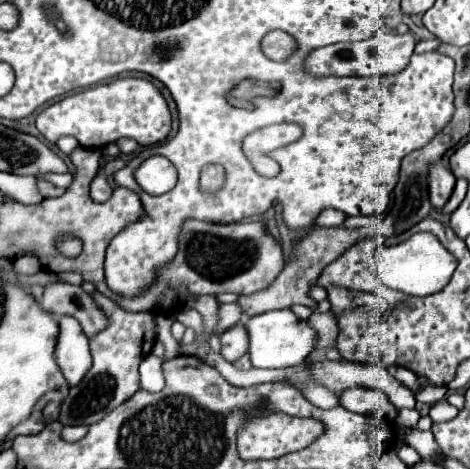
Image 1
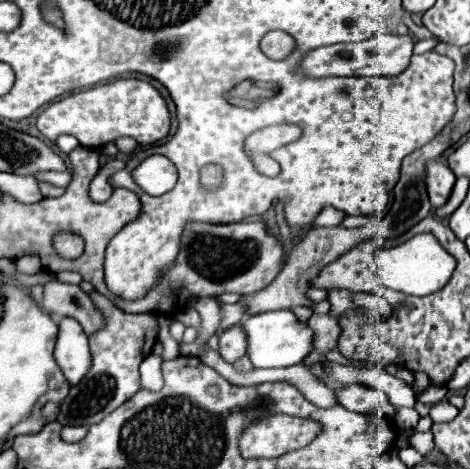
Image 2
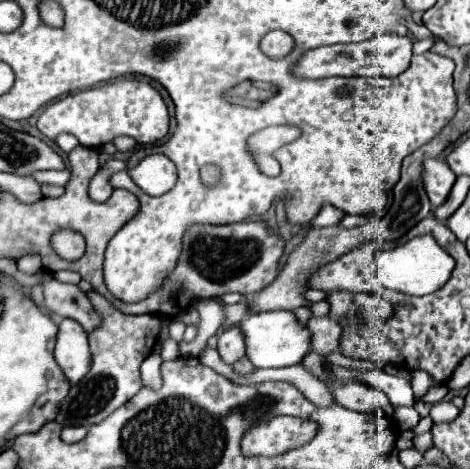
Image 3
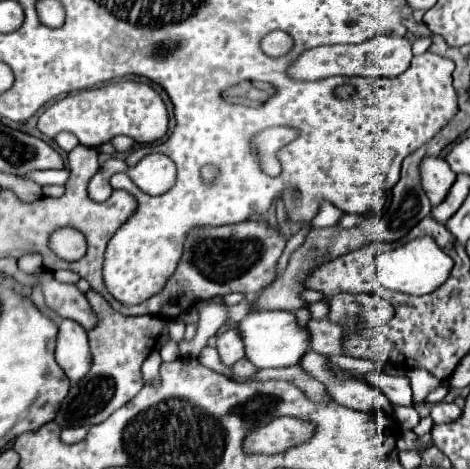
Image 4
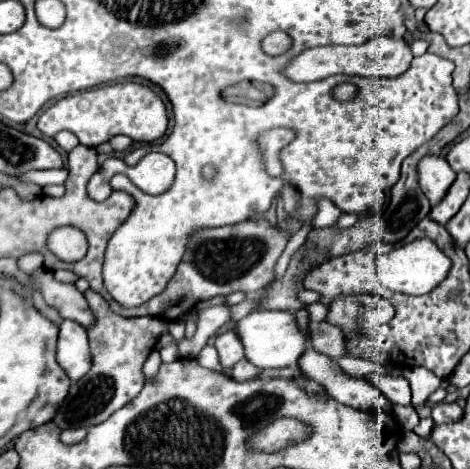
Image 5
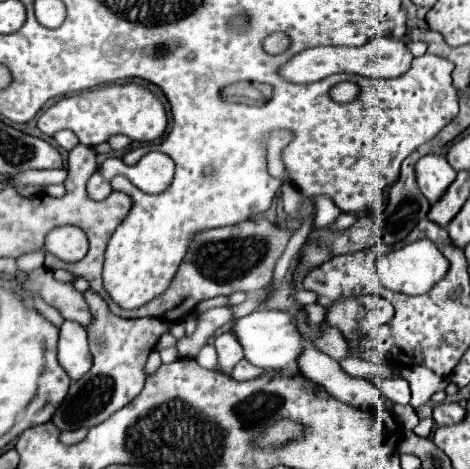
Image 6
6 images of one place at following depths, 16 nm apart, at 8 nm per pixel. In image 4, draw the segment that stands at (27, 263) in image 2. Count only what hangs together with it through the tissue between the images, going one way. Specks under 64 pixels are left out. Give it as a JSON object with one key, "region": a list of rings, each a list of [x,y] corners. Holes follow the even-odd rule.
{"region":[[[28,254],[18,258],[18,268],[26,274],[34,274],[36,270],[42,268],[42,256],[40,254]]]}

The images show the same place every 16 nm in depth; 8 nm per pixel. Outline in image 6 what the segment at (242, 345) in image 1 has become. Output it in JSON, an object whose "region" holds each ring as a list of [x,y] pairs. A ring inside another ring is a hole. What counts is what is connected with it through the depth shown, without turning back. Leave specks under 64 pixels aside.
{"region":[[[226,332],[226,334],[220,334],[214,342],[214,348],[218,352],[218,366],[220,366],[220,372],[224,374],[230,374],[232,368],[242,360],[242,346],[238,344],[238,340],[234,338],[232,332]]]}

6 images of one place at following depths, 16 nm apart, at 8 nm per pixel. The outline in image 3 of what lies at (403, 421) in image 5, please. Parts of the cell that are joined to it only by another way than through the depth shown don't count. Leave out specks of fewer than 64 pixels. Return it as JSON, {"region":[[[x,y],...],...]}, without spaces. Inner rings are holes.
{"region":[[[396,408],[394,418],[396,418],[396,422],[398,422],[398,426],[402,430],[412,430],[420,420],[420,416],[418,416],[418,412],[414,408]]]}

